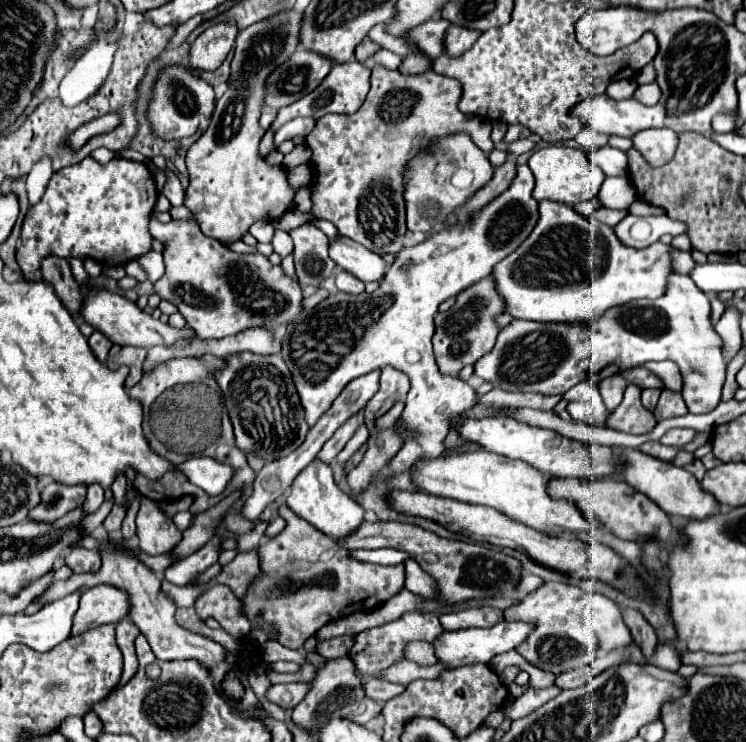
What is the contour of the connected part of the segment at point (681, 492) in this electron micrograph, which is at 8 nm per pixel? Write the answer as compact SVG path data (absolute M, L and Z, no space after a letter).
M619 449L627 459L627 469L623 471L625 483L645 493L651 501L655 501L667 515L679 515L685 519L707 519L719 511L717 499L699 487L699 481L685 471L683 467L675 467L673 463L655 459L637 449Z

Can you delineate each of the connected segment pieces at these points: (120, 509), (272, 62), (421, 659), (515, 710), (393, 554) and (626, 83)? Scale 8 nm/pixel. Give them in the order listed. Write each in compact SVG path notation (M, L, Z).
M115 503L113 509L111 509L111 513L107 515L107 519L105 519L105 523L103 523L105 529L107 529L109 533L119 531L123 517L125 517L125 503Z
M281 11L275 17L253 23L237 35L229 89L217 99L207 131L187 151L189 187L183 205L195 215L201 231L223 245L241 241L251 223L267 217L273 221L293 205L295 191L287 183L285 169L269 167L257 155L257 147L265 135L265 129L259 127L265 79L297 49L301 17L301 13Z
M414 641L407 644L407 649L403 651L404 659L411 659L419 665L435 665L435 653L433 653L433 645L425 641Z
M553 685L549 689L527 689L521 697L517 697L513 701L511 707L505 709L506 718L510 720L521 719L529 713L533 713L537 707L545 705L549 699L553 699L555 695L559 695L559 689Z
M353 549L349 551L349 555L357 561L367 561L367 563L379 563L379 565L397 565L403 563L405 559L409 559L407 553L397 551L397 549Z
M623 79L623 81L613 81L607 87L607 95L613 99L627 99L635 93L637 89L637 81L635 79Z

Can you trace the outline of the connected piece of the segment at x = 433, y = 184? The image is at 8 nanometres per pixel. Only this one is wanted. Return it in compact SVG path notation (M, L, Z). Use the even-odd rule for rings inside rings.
M455 133L447 137L435 137L429 141L429 145L417 153L415 159L407 163L407 169L403 171L403 191L405 191L405 209L407 209L407 227L409 231L421 231L427 233L435 227L439 227L445 217L459 207L463 201L467 201L477 189L481 189L493 175L493 165L489 163L487 155L471 141L467 133ZM469 171L471 183L469 185L457 185L455 173Z

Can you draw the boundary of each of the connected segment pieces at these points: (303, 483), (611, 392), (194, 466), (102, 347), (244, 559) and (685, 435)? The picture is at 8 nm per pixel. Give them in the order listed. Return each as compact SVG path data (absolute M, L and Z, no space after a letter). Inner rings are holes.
M311 461L311 465L307 465L307 469L303 469L303 473L299 473L299 477L293 481L291 485L291 493L285 501L299 517L303 517L305 521L309 521L315 529L319 529L321 533L329 535L331 539L341 539L345 535L349 535L351 531L355 531L361 521L363 521L363 507L359 507L347 493L343 493L337 485L335 479L331 477L331 465L319 465L319 461Z
M617 375L607 377L607 379L603 379L603 381L599 383L599 391L601 391L603 403L605 403L605 407L607 407L609 411L613 411L613 409L621 403L626 388L627 382L625 379L621 379L621 377L617 377Z
M193 457L179 465L179 469L189 477L193 485L205 489L209 495L219 495L233 475L229 465L209 457Z
M95 331L95 333L89 337L89 347L93 349L95 357L97 357L101 363L105 363L105 359L107 359L107 355L109 355L111 345L113 345L113 343L111 343L105 335L101 335L99 331Z
M259 549L239 553L229 565L223 567L221 575L211 579L211 585L227 585L239 599L243 597L243 593L247 593L247 585L251 585L255 577L259 577Z
M669 429L663 437L661 437L661 443L663 445L673 445L673 447L681 447L689 441L693 441L697 435L695 429Z

